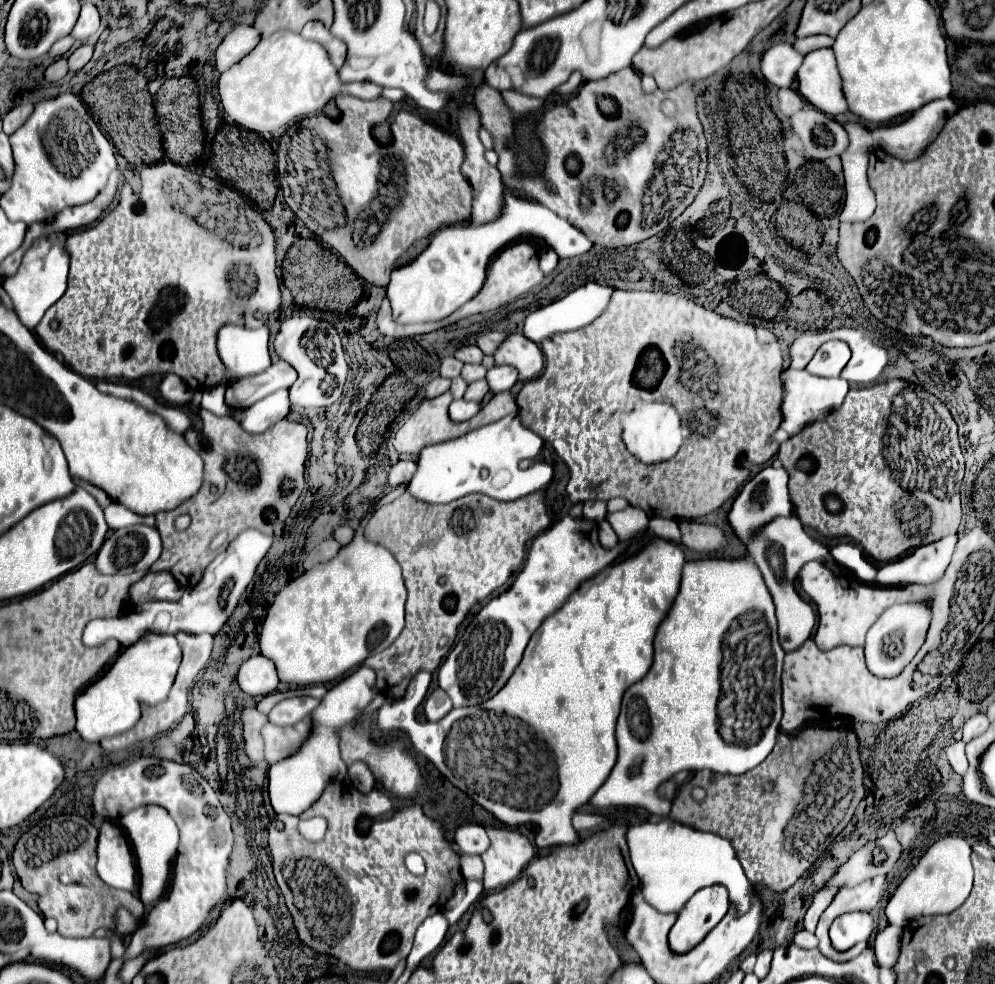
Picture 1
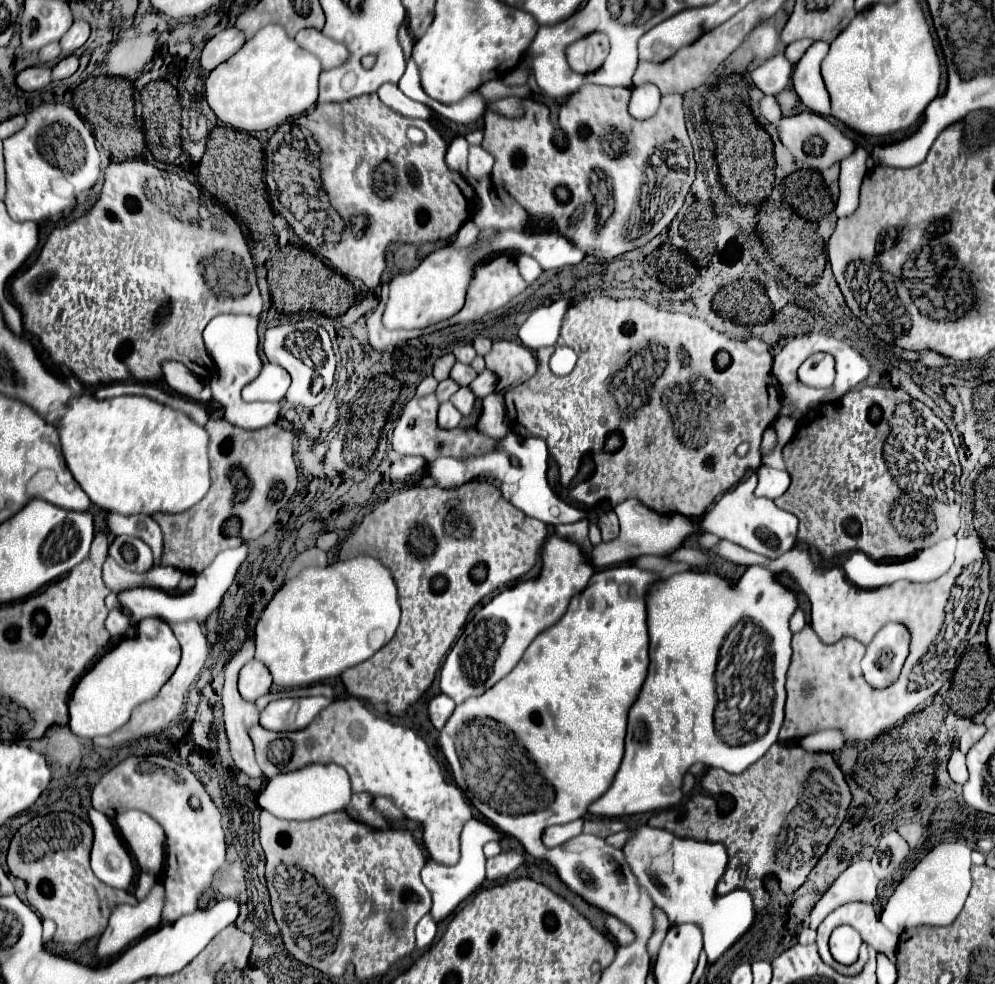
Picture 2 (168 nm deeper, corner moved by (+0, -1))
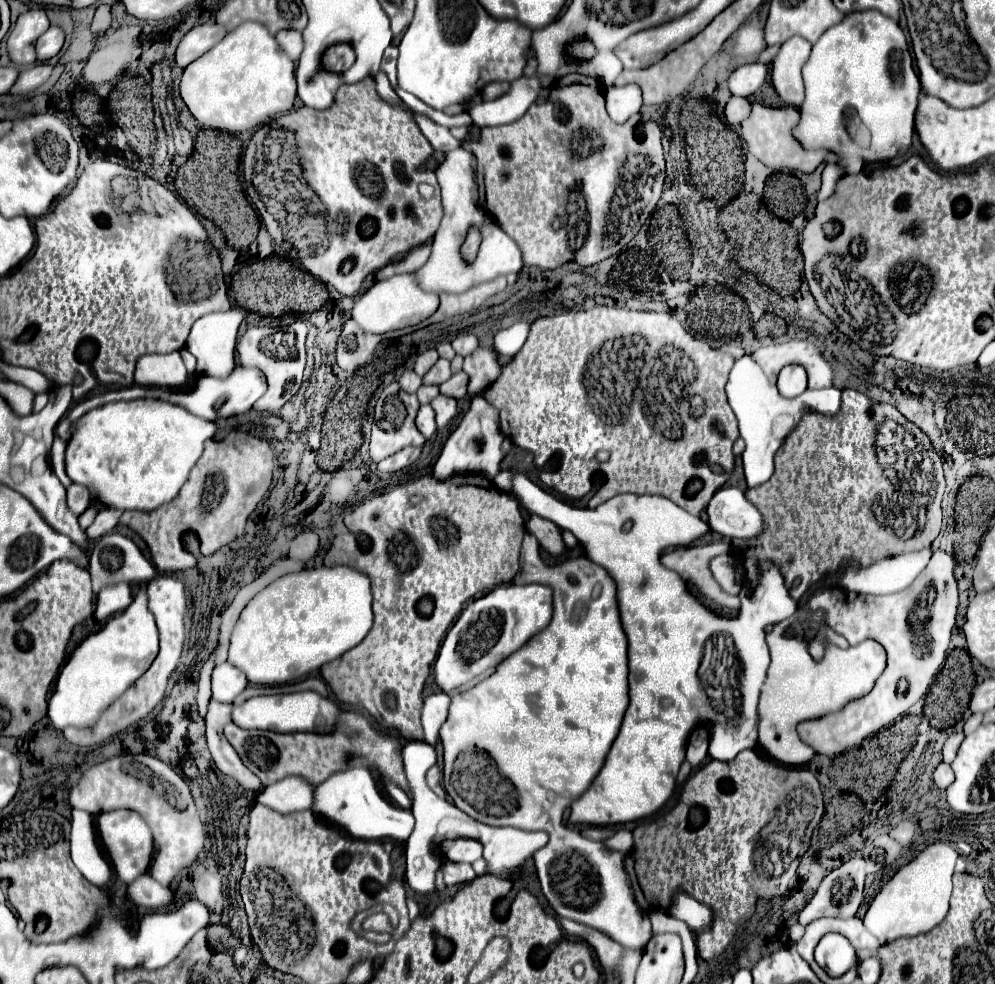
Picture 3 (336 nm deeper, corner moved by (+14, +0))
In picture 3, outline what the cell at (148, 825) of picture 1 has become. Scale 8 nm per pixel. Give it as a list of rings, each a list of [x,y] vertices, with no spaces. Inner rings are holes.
[[[112,810],[112,812],[104,812],[98,816],[96,820],[100,838],[104,832],[104,846],[108,850],[108,856],[114,864],[116,876],[124,882],[130,884],[132,880],[136,880],[138,876],[146,874],[150,860],[152,860],[152,850],[154,850],[154,842],[152,842],[152,832],[148,828],[148,824],[144,824],[144,820],[132,812],[132,810]]]

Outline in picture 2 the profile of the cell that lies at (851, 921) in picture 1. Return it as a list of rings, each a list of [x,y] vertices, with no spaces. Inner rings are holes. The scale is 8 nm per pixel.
[[[840,925],[832,931],[830,953],[842,965],[852,965],[858,959],[858,947],[862,945],[860,933],[850,925]]]

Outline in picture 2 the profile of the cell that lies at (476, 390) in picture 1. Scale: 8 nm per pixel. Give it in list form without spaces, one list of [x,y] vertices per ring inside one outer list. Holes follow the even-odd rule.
[[[460,387],[452,397],[450,397],[450,403],[466,417],[466,415],[470,415],[470,411],[472,411],[472,407],[474,407],[474,401],[476,401],[476,397],[474,397],[474,393],[468,389],[468,387]]]

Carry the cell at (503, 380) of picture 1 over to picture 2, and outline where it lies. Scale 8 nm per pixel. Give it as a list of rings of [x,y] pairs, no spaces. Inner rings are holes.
[[[484,369],[468,387],[472,389],[472,393],[476,397],[482,399],[482,397],[486,397],[486,395],[490,395],[494,391],[494,387],[496,387],[496,375],[492,371]]]

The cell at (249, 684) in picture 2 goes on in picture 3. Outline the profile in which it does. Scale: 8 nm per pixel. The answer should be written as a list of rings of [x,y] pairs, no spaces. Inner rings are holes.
[[[224,662],[212,672],[212,698],[220,702],[234,702],[248,686],[248,678],[230,662]]]

